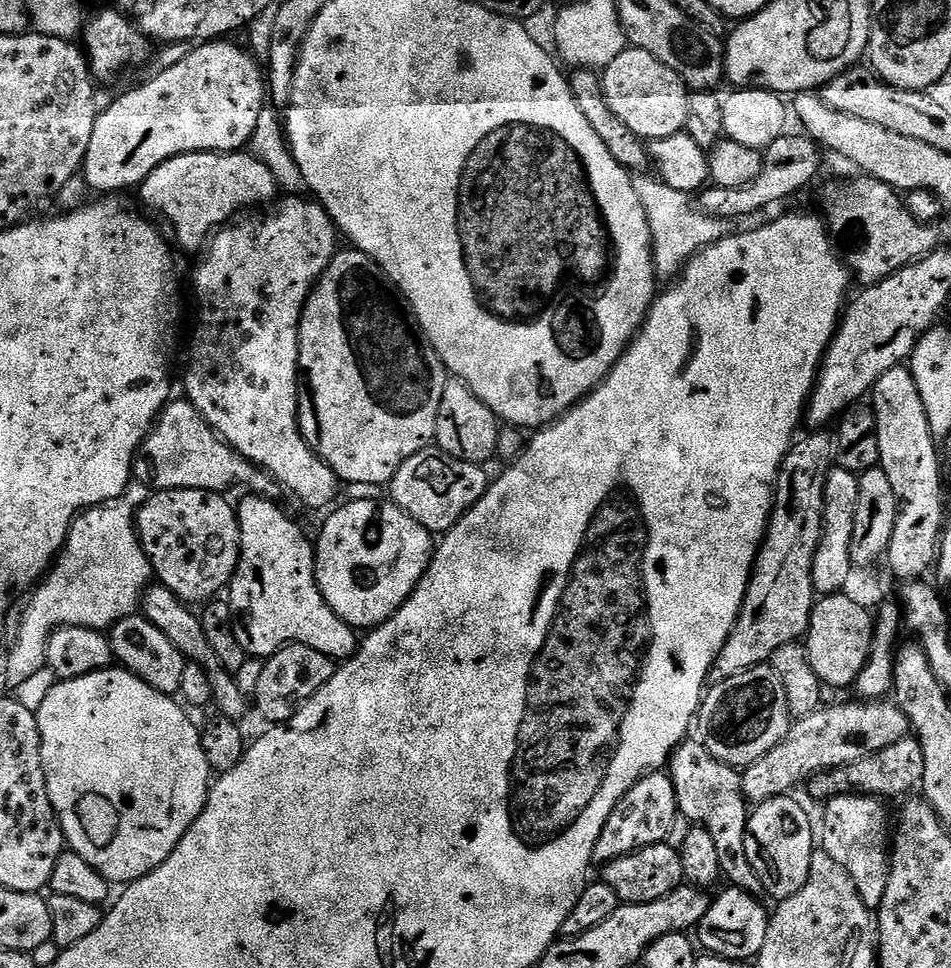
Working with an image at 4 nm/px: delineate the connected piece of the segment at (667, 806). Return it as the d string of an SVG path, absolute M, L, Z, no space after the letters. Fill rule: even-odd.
M657 770L642 776L620 799L618 806L614 806L610 818L606 818L606 826L602 826L602 834L598 834L598 842L594 846L593 865L603 866L614 858L622 858L626 854L638 851L639 848L665 843L677 814L672 777L667 771Z

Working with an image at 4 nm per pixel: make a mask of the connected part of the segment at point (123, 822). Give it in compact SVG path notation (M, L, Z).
M113 666L94 674L86 674L82 678L57 682L50 690L50 694L46 694L46 702L42 702L35 713L40 731L40 753L46 774L46 790L50 794L50 802L60 820L60 829L64 831L67 847L71 851L77 852L86 862L90 862L90 866L94 866L94 870L98 870L98 874L102 874L102 878L106 878L109 885L130 885L135 880L141 880L143 876L153 872L158 866L162 866L162 862L166 862L166 858L170 858L170 854L174 854L174 850L178 846L178 842L182 842L186 830L190 830L190 826L194 826L198 814L202 814L208 801L210 781L213 779L214 773L208 767L206 754L202 750L201 729L192 725L191 718L187 716L189 713L179 703L176 705L176 702L173 697L162 694L146 682L139 680L128 669Z

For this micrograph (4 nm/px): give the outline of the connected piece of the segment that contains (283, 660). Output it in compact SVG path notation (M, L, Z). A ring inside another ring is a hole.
M288 644L278 649L273 656L264 660L262 678L258 678L258 686L254 693L254 708L261 712L269 721L269 725L284 724L304 705L314 698L326 682L336 673L337 661L331 660L318 650L310 650L310 646Z

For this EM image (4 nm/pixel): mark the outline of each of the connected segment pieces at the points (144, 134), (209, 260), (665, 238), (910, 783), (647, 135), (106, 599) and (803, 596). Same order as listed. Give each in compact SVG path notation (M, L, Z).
M228 38L219 40L209 40L195 45L177 64L172 64L169 68L164 68L153 80L148 80L145 84L140 84L137 88L132 88L129 92L124 92L108 109L101 111L94 122L94 134L90 134L90 146L86 150L86 158L82 169L82 180L89 184L96 191L96 194L124 194L127 188L135 189L143 184L146 177L153 172L158 165L166 162L175 156L181 156L187 152L239 152L251 141L254 130L258 126L258 118L266 106L266 76L256 63L257 57L253 55L247 47L239 48Z
M292 194L281 199L271 209L269 216L256 216L245 224L229 223L219 229L211 237L206 251L203 253L204 261L196 268L192 276L192 288L196 291L196 320L200 325L192 336L192 353L188 356L188 373L184 376L183 395L192 403L195 408L206 418L206 422L223 438L234 451L242 454L251 464L264 469L281 489L284 488L296 500L301 500L308 508L324 508L336 496L338 481L334 470L326 466L326 462L306 441L300 433L300 385L302 377L300 374L300 319L304 313L304 307L308 296L320 281L320 276L330 266L330 262L336 257L338 251L338 229L330 214L315 199L305 198L300 194Z
M633 173L632 185L646 210L652 236L652 254L656 271L664 279L675 279L697 253L731 235L732 226L727 220L706 215L695 205L693 197L684 191L673 190L649 173Z
M905 738L894 742L894 746L886 746L873 756L862 758L862 762L854 762L850 766L835 768L829 772L820 772L812 777L806 785L806 791L819 802L827 802L833 796L851 796L863 794L877 798L888 796L907 797L911 788L915 789L922 778L922 746L915 738Z
M631 46L625 48L622 54L618 54L618 58L614 58L614 62L610 62L608 68L603 69L602 83L610 110L622 122L626 122L626 126L630 126L630 130L634 130L634 134L638 134L641 140L645 142L661 140L670 138L670 134L684 131L690 89L682 78L678 78L678 74L674 74L674 70L670 70L670 66L658 62L658 58L654 58L654 54L641 48Z
M129 484L119 500L89 508L72 523L64 549L48 575L27 597L28 605L16 628L16 645L9 650L8 665L4 668L9 689L22 686L22 682L46 667L46 646L55 628L78 626L104 632L122 622L122 618L137 615L144 594L154 580L152 564L136 532L136 512L150 495L149 485L145 484Z
M812 430L807 433L809 436L801 435L782 462L772 498L772 517L768 519L764 542L760 545L760 553L756 555L752 582L748 586L748 596L744 599L744 609L740 611L740 617L732 627L728 641L722 646L720 657L710 670L708 678L712 684L726 682L726 678L734 678L734 674L742 674L751 668L767 665L774 650L797 643L807 633L812 617L812 605L818 596L816 588L812 585L812 567L814 554L824 533L826 478L834 467L834 440L826 433L824 430Z

